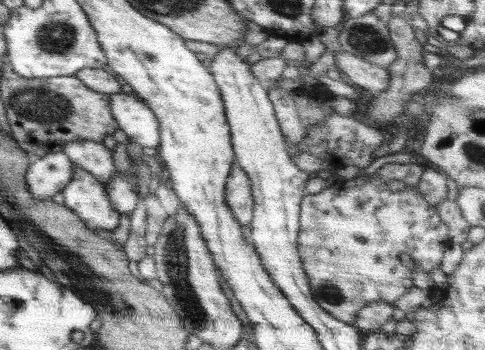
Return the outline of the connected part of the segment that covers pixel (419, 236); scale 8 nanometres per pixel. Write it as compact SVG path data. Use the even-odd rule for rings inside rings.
M423 162L416 163L388 163L383 165L383 167L379 168L375 173L372 174L372 178L363 179L363 178L355 178L351 180L338 180L334 184L323 191L317 194L305 194L301 199L301 214L299 217L299 229L297 236L297 255L300 259L303 270L305 270L305 274L307 274L307 278L309 278L308 288L311 292L312 298L317 302L317 305L325 310L325 312L329 312L331 316L335 316L337 320L342 320L343 322L353 325L355 322L355 316L359 309L364 308L367 304L371 302L387 302L394 306L394 303L401 297L405 292L409 291L409 288L413 287L413 275L412 269L406 268L398 258L401 254L409 254L415 265L426 272L430 272L433 269L437 269L441 267L441 261L443 259L443 250L444 247L449 246L451 242L448 236L447 226L441 220L436 207L433 204L429 204L427 200L425 200L425 196L419 192L419 188L417 188L417 183L420 181L420 176L423 174ZM389 180L401 180L406 185L407 188L401 192L393 192L387 186L387 181Z

